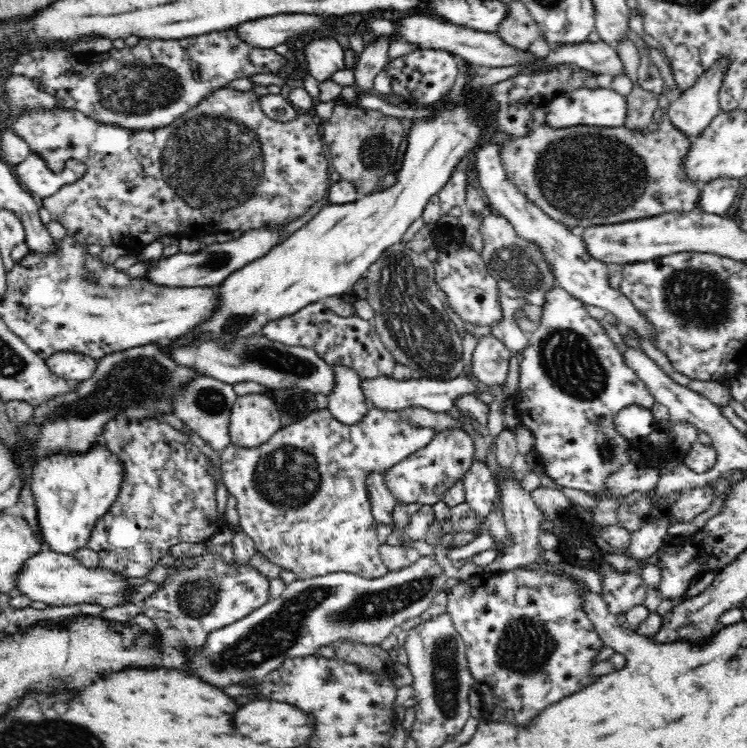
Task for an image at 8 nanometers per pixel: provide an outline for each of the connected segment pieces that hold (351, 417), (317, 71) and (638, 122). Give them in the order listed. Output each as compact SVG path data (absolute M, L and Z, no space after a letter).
M344 366L332 367L336 376L336 384L332 392L327 395L327 409L336 420L344 424L358 424L362 422L370 405L367 404L360 383L360 376Z
M331 36L309 42L304 48L310 76L318 82L328 80L338 70L344 70L343 47Z
M637 84L627 95L626 120L624 127L634 131L645 131L652 122L654 110L658 107L658 94L644 90Z

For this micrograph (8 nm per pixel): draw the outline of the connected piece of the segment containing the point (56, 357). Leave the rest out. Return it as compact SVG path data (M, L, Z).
M58 351L45 362L48 369L59 378L78 383L88 380L96 372L97 359L82 353Z

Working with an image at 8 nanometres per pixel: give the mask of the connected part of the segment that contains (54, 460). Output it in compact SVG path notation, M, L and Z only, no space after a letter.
M106 444L97 445L88 452L52 452L52 454L46 454L40 462L36 462L36 466L34 466L33 472L30 476L31 491L37 508L37 520L39 520L41 538L43 538L43 542L48 545L49 550L57 552L58 554L73 555L76 550L82 550L82 548L86 547L88 544L88 536L91 534L96 521L98 521L99 518L102 518L108 510L110 510L112 503L116 500L122 479L122 461L117 458L116 454L108 450Z

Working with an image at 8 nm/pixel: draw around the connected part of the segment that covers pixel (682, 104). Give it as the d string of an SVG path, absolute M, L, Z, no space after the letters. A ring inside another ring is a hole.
M730 57L720 58L710 66L710 70L704 72L702 76L694 83L694 86L687 88L680 94L679 98L671 101L667 110L667 118L678 130L681 130L686 136L699 135L709 122L721 112L719 90L722 81L729 79L730 75Z

